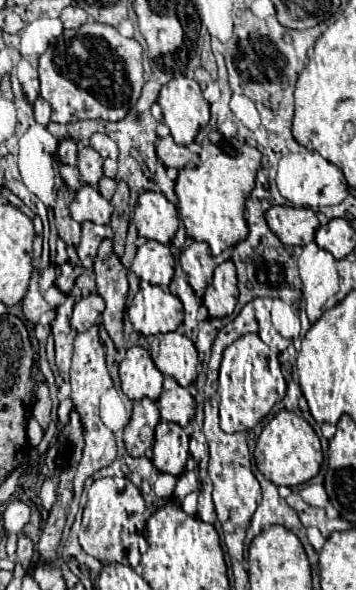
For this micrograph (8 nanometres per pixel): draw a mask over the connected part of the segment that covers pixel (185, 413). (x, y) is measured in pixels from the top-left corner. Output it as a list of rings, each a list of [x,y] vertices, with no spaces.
[[[167,376],[163,382],[163,392],[159,396],[159,410],[161,410],[161,418],[187,426],[191,422],[191,418],[195,416],[195,400],[189,394],[187,388],[183,388],[181,384],[177,384],[175,378]]]

